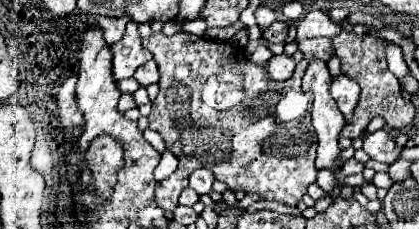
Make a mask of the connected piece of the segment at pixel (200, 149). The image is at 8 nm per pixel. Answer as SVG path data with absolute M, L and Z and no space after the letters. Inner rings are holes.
M182 30L182 32L176 32L176 34L170 36L170 38L164 36L162 32L154 32L150 38L144 40L144 48L152 52L152 56L154 56L156 64L158 64L158 70L160 70L160 82L158 82L158 84L160 84L160 92L158 92L156 100L152 102L152 112L150 112L150 116L148 116L148 120L150 120L150 130L156 130L156 132L164 138L166 148L168 148L172 154L176 154L176 156L178 156L178 162L180 162L178 168L176 168L176 172L174 172L172 176L168 176L166 180L162 180L162 182L156 184L154 200L156 200L156 204L158 204L162 210L170 210L170 212L172 212L172 210L178 206L178 196L180 196L180 192L188 186L188 176L190 176L192 170L196 170L196 168L208 168L218 180L226 182L228 188L234 190L234 192L236 192L238 188L242 188L246 194L256 194L256 196L260 196L260 198L264 198L264 200L282 202L282 204L288 204L288 206L292 206L292 208L302 200L302 196L306 194L308 184L316 180L316 170L314 170L314 160L316 160L316 134L314 134L312 122L310 122L310 104L312 104L312 102L300 100L300 82L302 82L302 74L304 74L304 70L306 70L306 64L309 64L310 60L314 58L328 60L334 50L332 50L332 40L330 40L330 38L306 38L306 40L298 40L298 45L299 50L304 54L302 62L296 64L292 78L288 78L288 80L284 80L284 82L276 82L276 80L270 80L268 74L266 74L260 66L256 66L254 62L250 62L250 60L246 58L244 48L234 46L232 42L218 42L218 40L210 40L210 38L204 38L204 36L194 36L194 34L184 32L184 30ZM276 128L278 128L278 140L266 140L268 136L272 136L272 134L276 132Z

